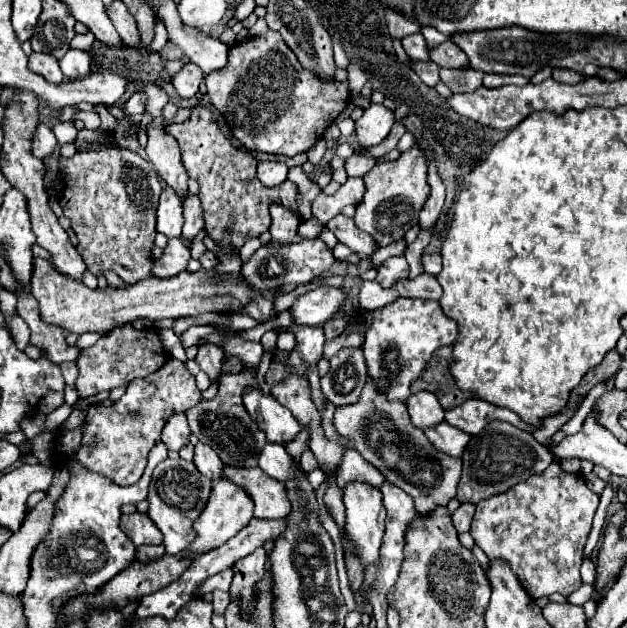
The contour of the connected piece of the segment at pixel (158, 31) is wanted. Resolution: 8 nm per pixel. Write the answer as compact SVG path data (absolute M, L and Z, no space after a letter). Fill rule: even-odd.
M156 19L154 24L155 36L148 48L148 52L157 52L159 51L168 41L168 35L165 28L165 25L160 19Z

